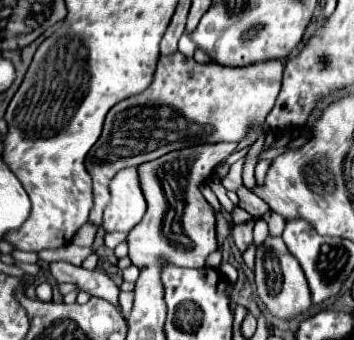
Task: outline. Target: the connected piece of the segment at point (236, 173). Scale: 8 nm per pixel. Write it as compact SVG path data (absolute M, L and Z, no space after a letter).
M240 159L238 163L234 163L230 167L230 173L222 179L222 185L226 189L238 189L242 185L242 169L244 169L244 163L246 163L246 159Z

